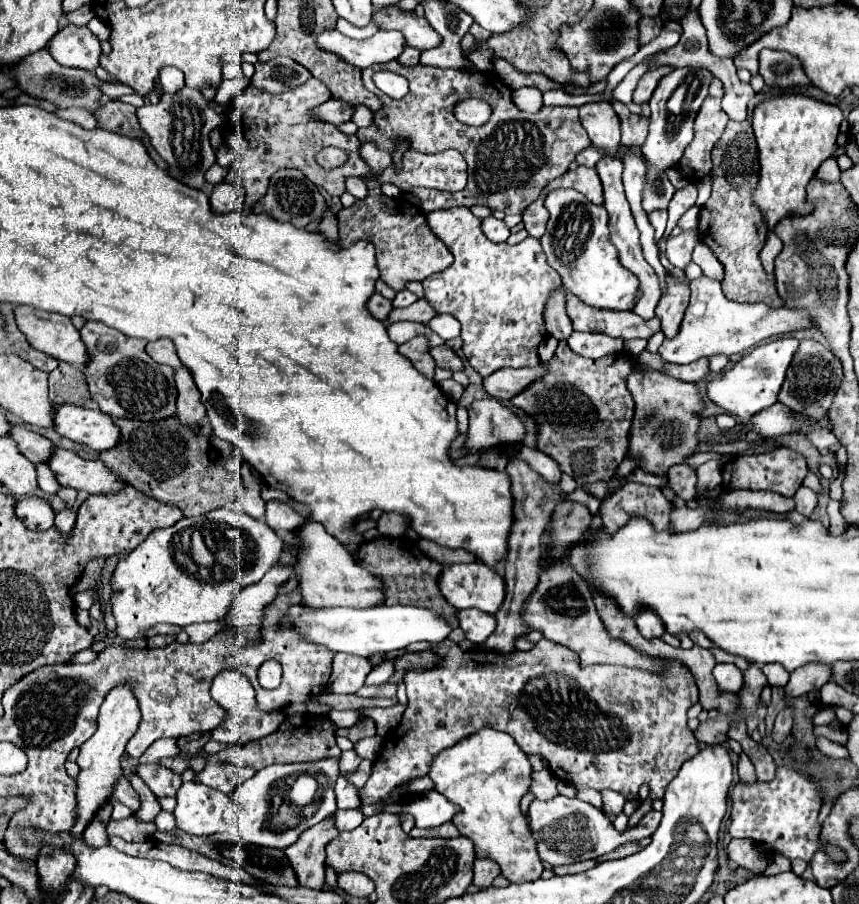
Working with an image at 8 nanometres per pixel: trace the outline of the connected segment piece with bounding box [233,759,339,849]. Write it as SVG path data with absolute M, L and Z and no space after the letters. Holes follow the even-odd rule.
M323 759L323 761L313 761L313 763L291 763L291 765L269 765L269 767L261 769L261 771L257 771L251 779L243 781L233 793L233 807L237 809L233 819L247 819L247 823L245 821L235 821L241 839L247 841L249 845L259 845L259 847L271 847L271 849L289 847L291 843L295 843L299 839L299 835L305 829L311 829L313 825L317 825L325 817L329 817L333 811L337 811L335 793L333 793L333 785L335 785L337 775L339 775L339 761L337 759ZM301 773L309 773L309 775L315 775L315 777L317 775L325 777L325 785L323 785L323 793L321 793L321 801L317 805L317 811L311 817L299 821L293 829L277 827L277 823L273 821L273 813L271 813L271 809L273 809L271 787L275 787L275 783L281 781L281 779L287 779L287 777L293 777L293 775L301 775Z

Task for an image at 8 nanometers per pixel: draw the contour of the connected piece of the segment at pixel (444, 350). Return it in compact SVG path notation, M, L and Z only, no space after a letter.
M445 345L433 347L431 355L433 355L437 367L441 367L441 369L449 369L449 371L463 371L465 369L463 359L455 351L451 351L449 347L445 347Z

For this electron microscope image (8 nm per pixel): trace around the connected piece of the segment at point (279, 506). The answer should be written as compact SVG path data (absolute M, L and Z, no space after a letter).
M267 501L267 511L263 515L263 521L271 523L275 531L295 531L305 519L295 513L289 505L281 503L281 501Z

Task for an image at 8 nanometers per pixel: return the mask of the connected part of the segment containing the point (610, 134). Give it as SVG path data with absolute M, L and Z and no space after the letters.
M591 101L579 107L579 117L593 145L603 147L607 155L615 155L621 139L619 117L611 101Z

